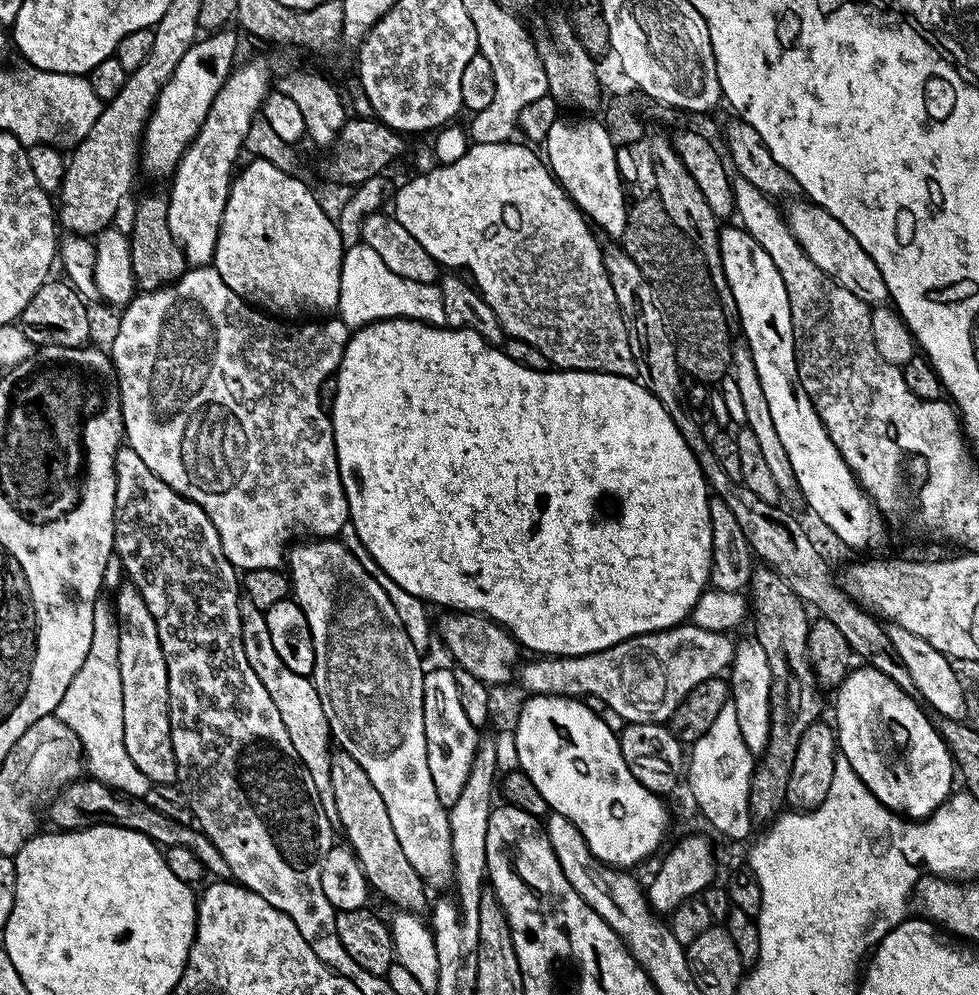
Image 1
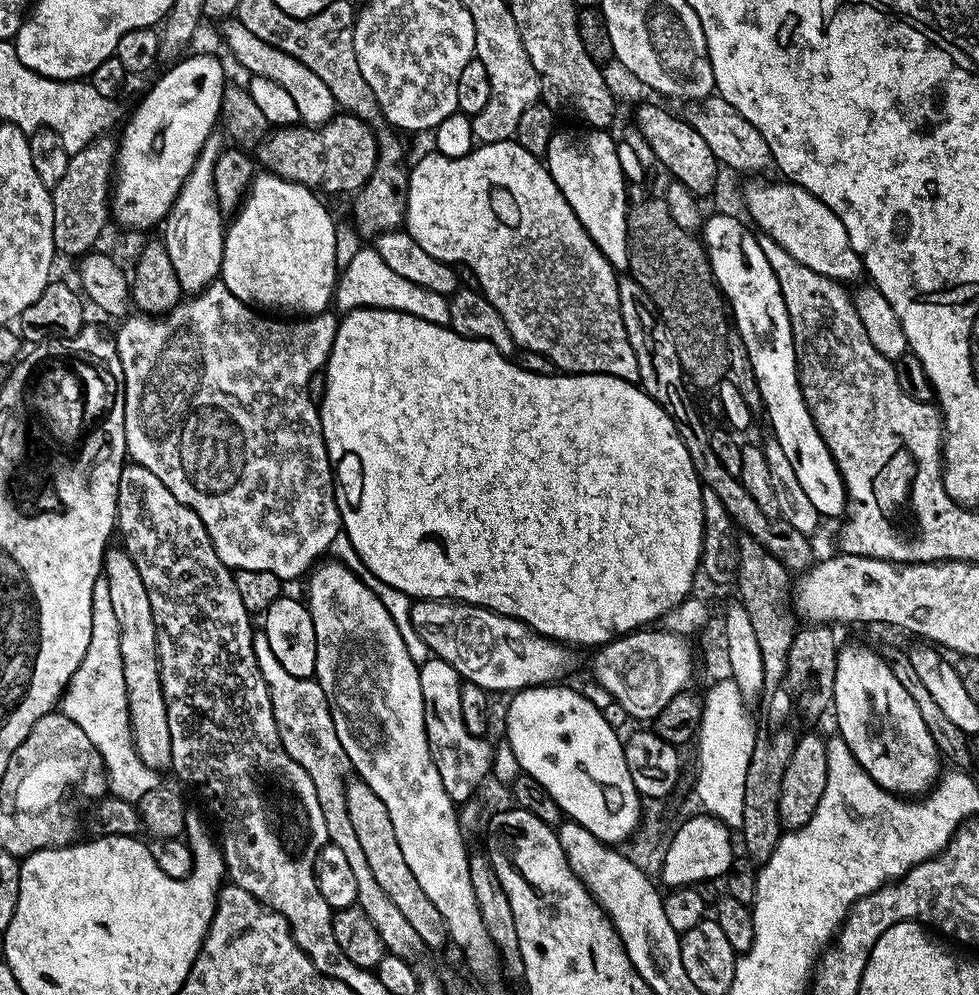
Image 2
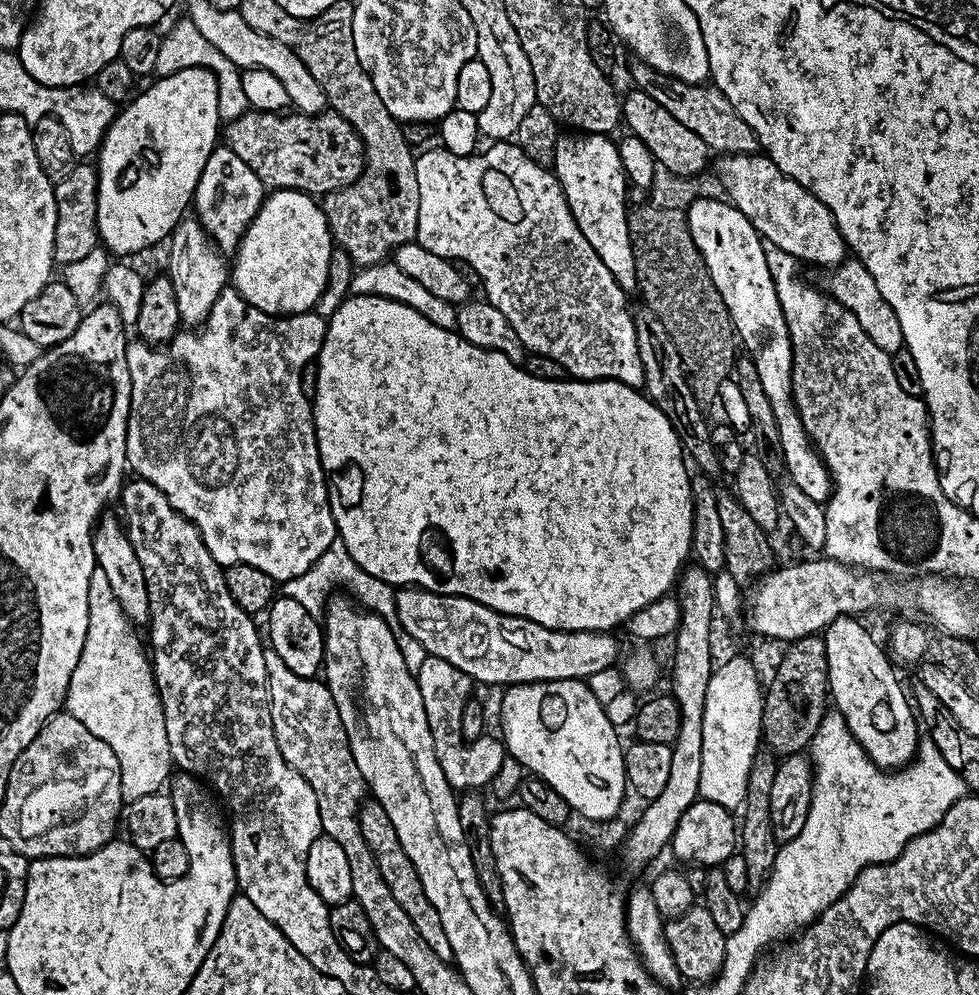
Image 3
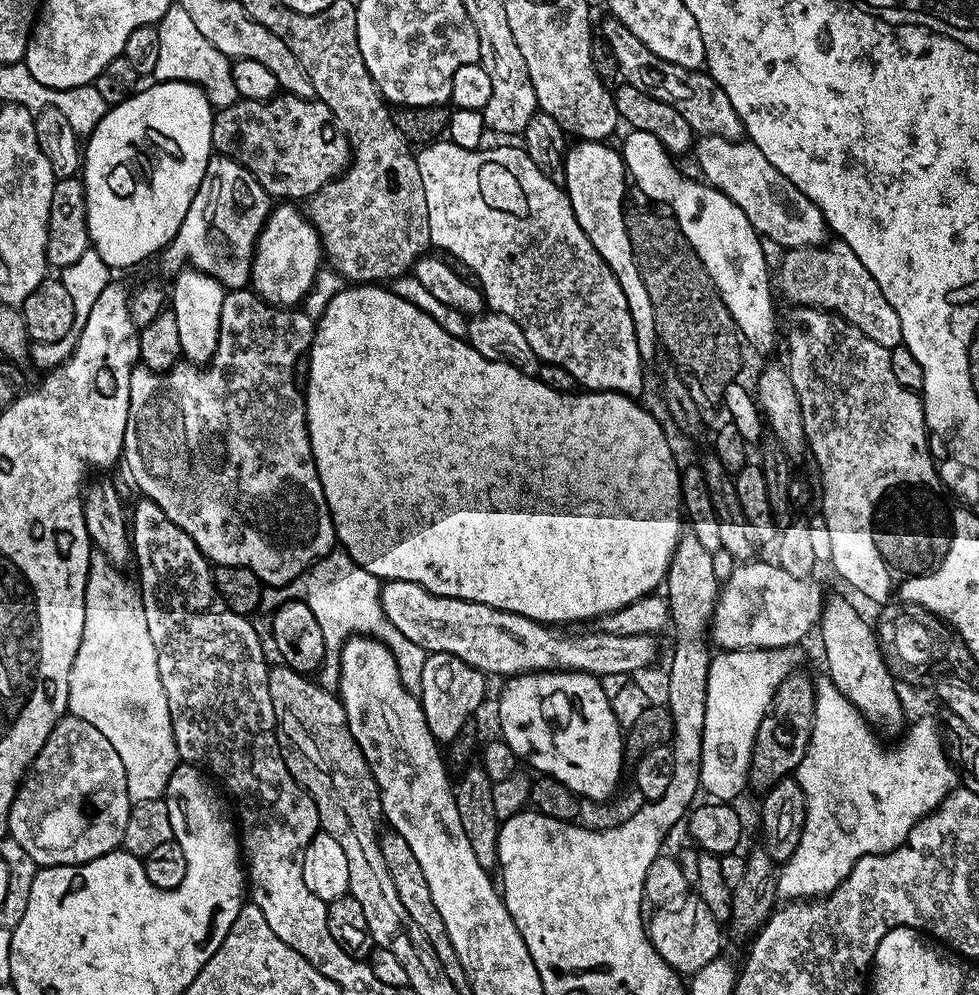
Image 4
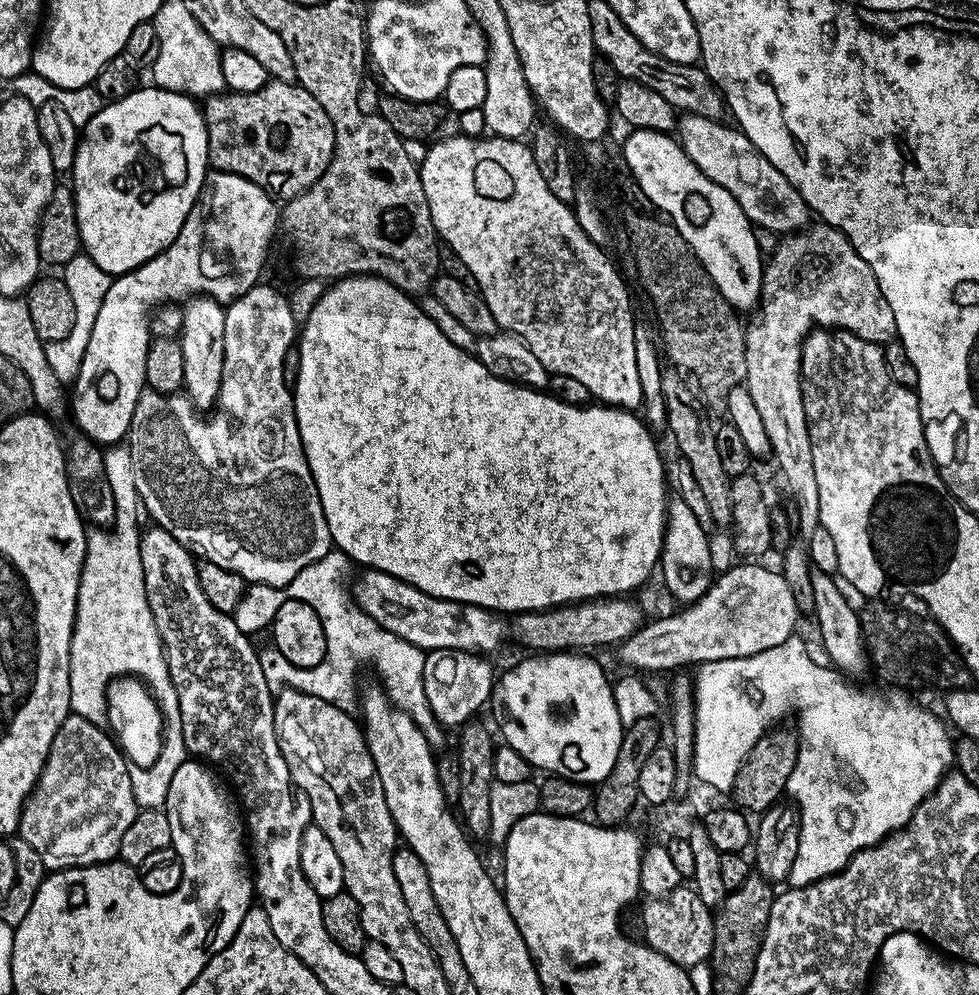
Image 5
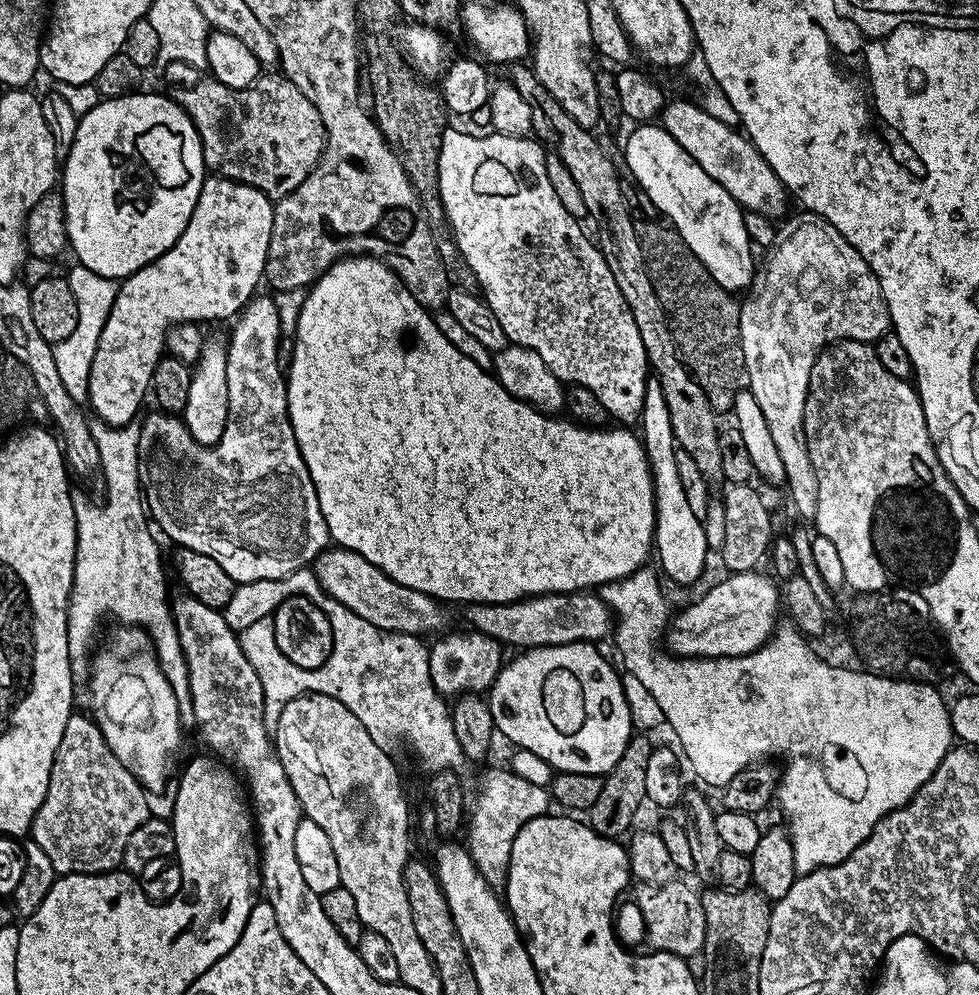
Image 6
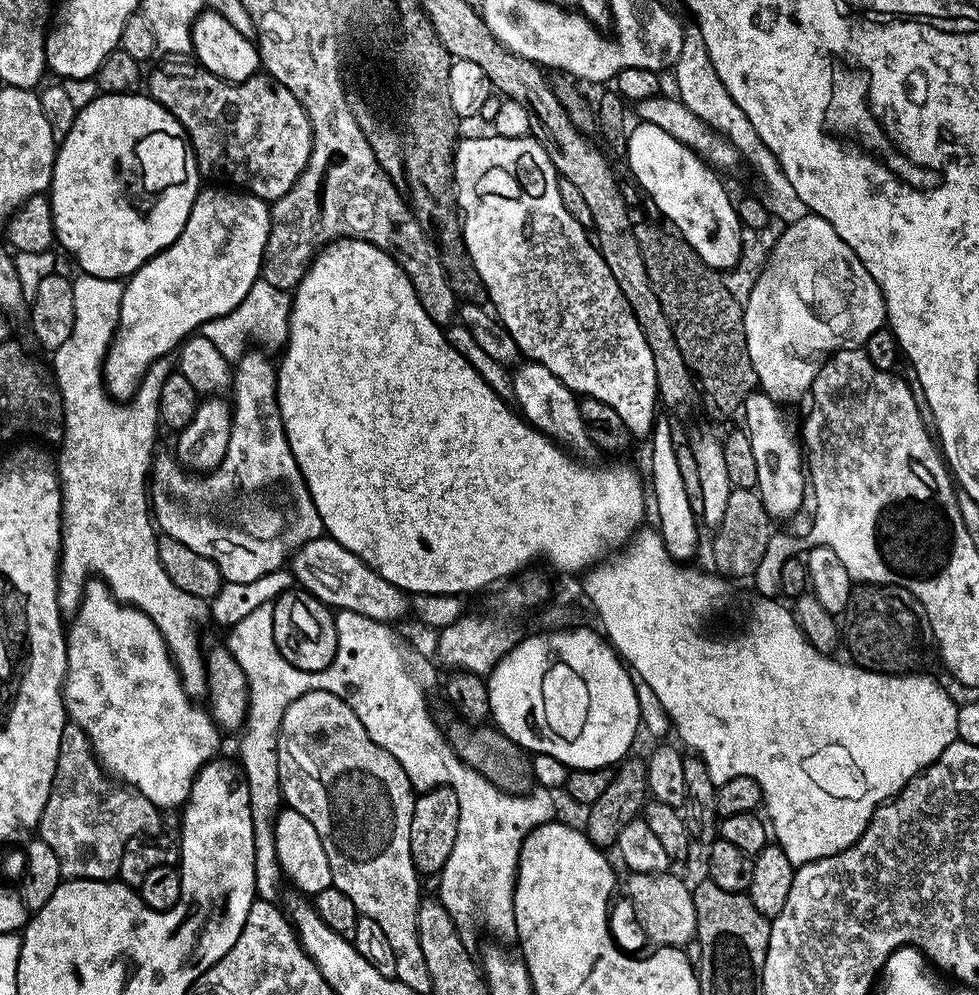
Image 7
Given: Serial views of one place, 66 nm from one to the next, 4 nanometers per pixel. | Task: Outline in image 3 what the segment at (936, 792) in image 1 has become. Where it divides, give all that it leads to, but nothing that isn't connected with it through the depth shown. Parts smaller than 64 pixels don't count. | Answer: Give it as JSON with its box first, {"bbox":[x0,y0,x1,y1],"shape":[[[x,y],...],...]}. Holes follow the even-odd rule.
{"bbox":[822,616,922,770],"shape":[[[840,616],[822,633],[828,662],[830,700],[835,711],[842,713],[854,738],[876,767],[899,770],[911,764],[918,755],[922,732],[916,729],[917,713],[909,693],[896,677],[897,669],[889,653],[860,622],[855,616]]]}

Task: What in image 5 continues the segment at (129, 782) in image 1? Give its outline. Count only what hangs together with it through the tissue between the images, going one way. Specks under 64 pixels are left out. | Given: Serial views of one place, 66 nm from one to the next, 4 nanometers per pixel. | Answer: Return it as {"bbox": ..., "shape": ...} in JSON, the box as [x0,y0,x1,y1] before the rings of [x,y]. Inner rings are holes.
{"bbox":[70,447,186,809],"shape":[[[109,447],[104,454],[104,465],[106,478],[110,478],[110,490],[114,490],[116,522],[111,525],[110,530],[92,530],[87,533],[84,565],[78,582],[76,617],[70,638],[70,709],[75,715],[90,722],[107,725],[108,685],[117,679],[118,674],[127,674],[144,681],[155,698],[156,705],[166,717],[166,731],[164,745],[152,767],[132,772],[132,789],[141,809],[163,809],[170,782],[174,779],[174,770],[178,770],[178,766],[182,766],[186,758],[178,694],[170,678],[158,626],[154,622],[154,614],[150,614],[150,602],[146,596],[140,553],[140,495],[134,486],[127,447]],[[96,663],[104,668],[96,668]]]}

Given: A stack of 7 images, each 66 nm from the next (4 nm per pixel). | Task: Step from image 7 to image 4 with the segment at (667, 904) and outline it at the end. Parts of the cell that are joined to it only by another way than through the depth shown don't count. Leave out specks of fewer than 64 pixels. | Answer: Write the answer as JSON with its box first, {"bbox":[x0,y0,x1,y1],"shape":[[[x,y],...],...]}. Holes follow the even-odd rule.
{"bbox":[646,897,721,974],"shape":[[[685,897],[675,906],[662,908],[653,913],[646,924],[648,940],[656,953],[670,965],[672,971],[691,974],[702,970],[702,966],[714,962],[721,955],[721,921],[714,918],[706,902],[702,902],[699,897]]]}

